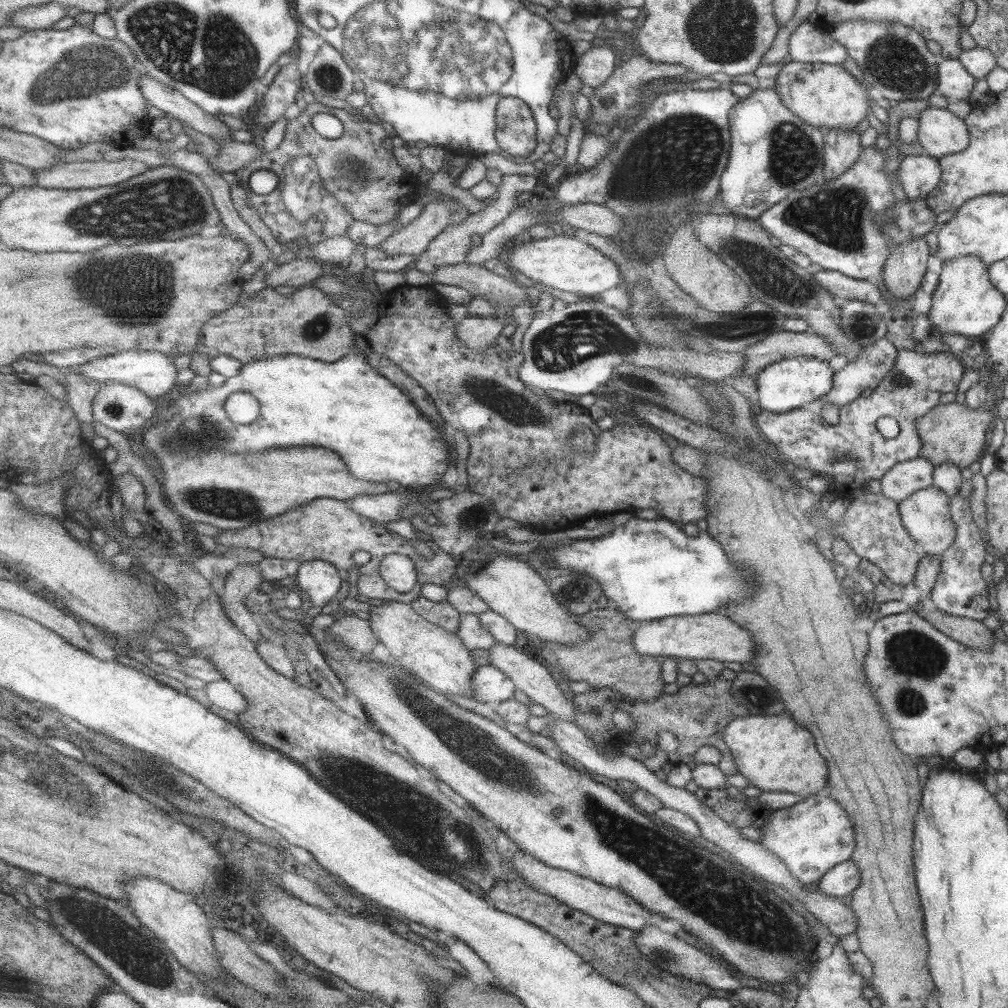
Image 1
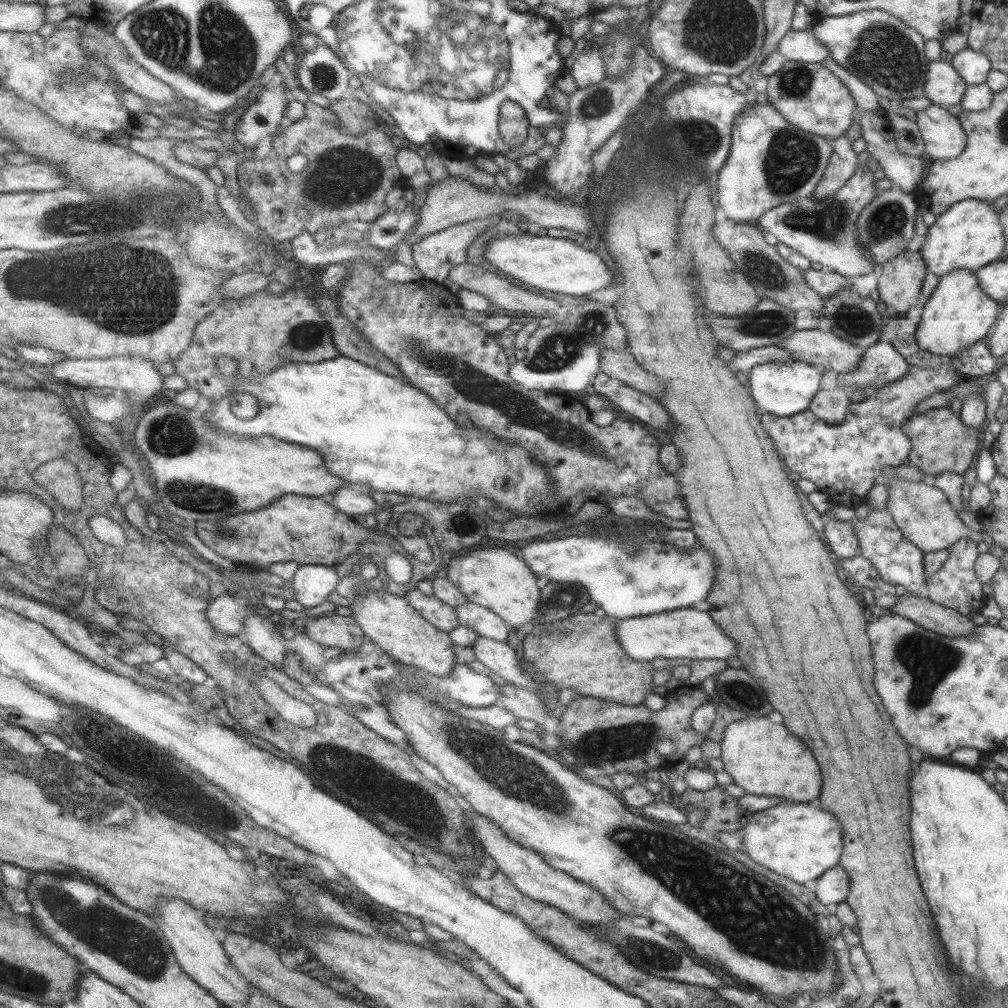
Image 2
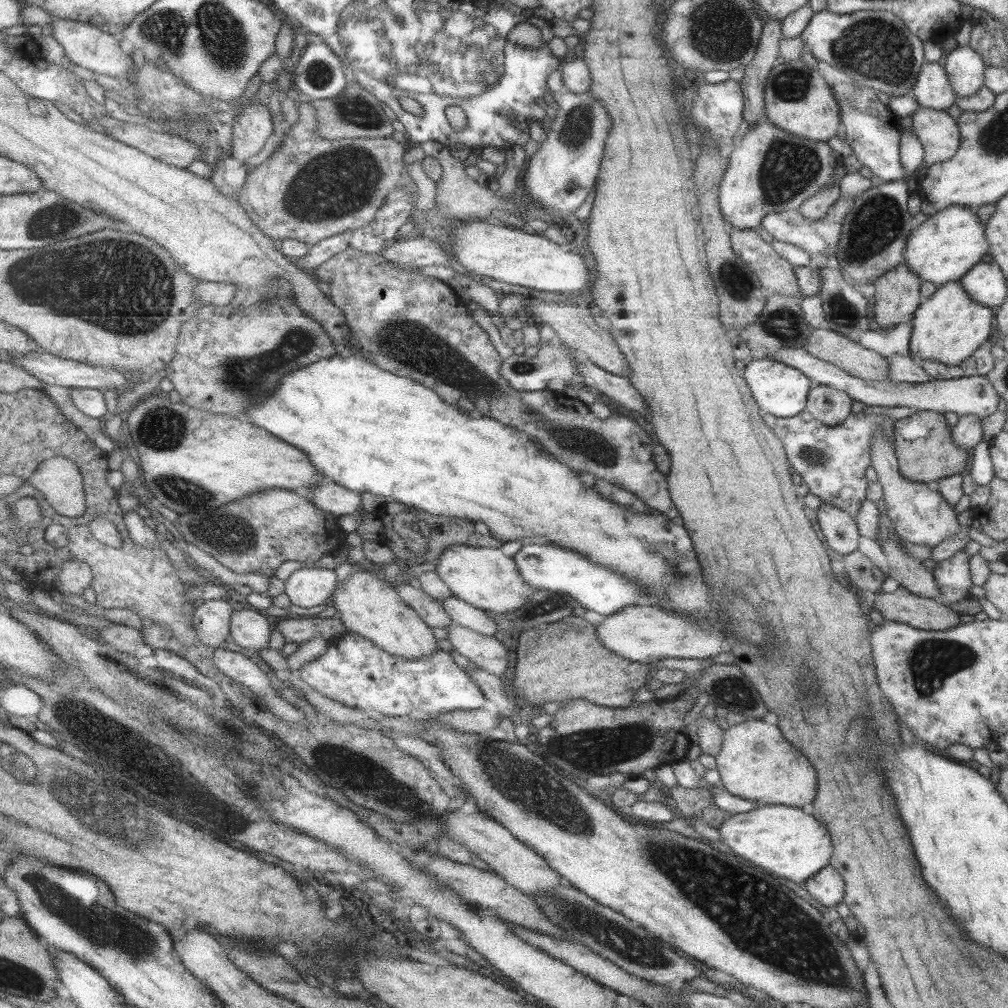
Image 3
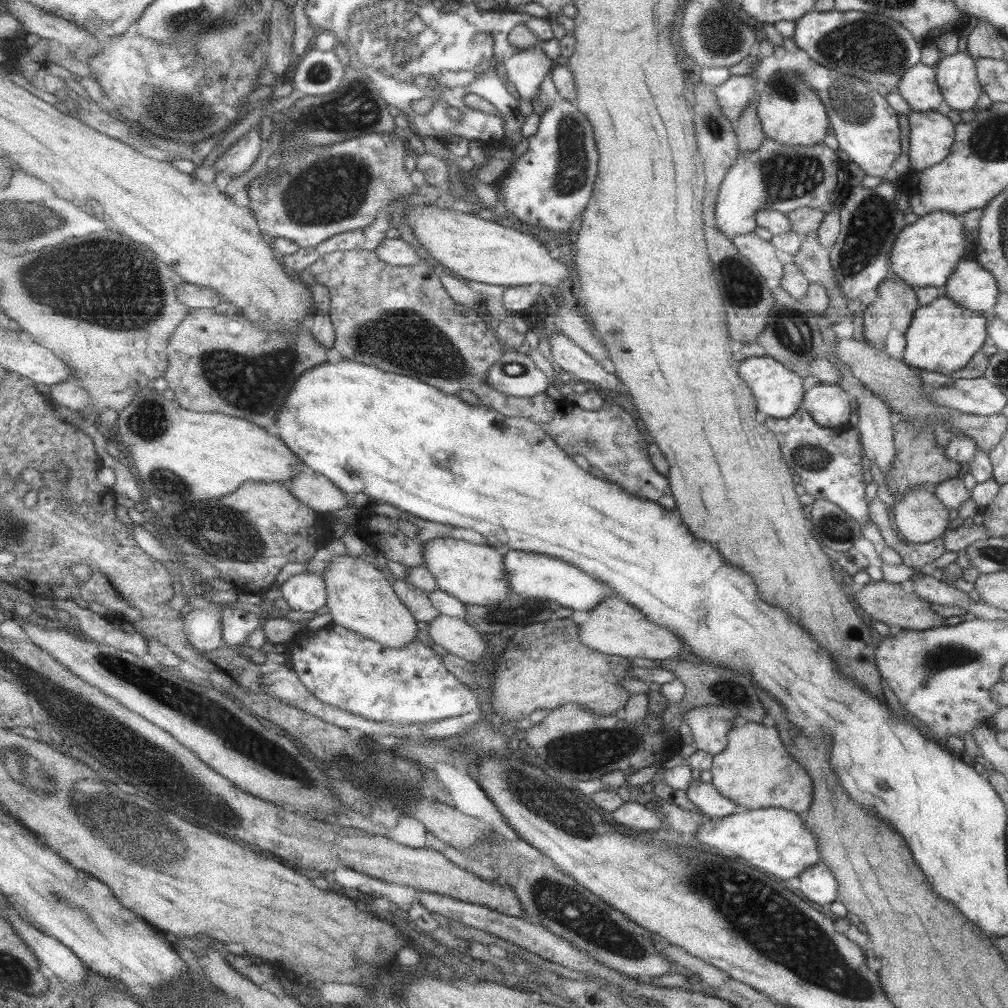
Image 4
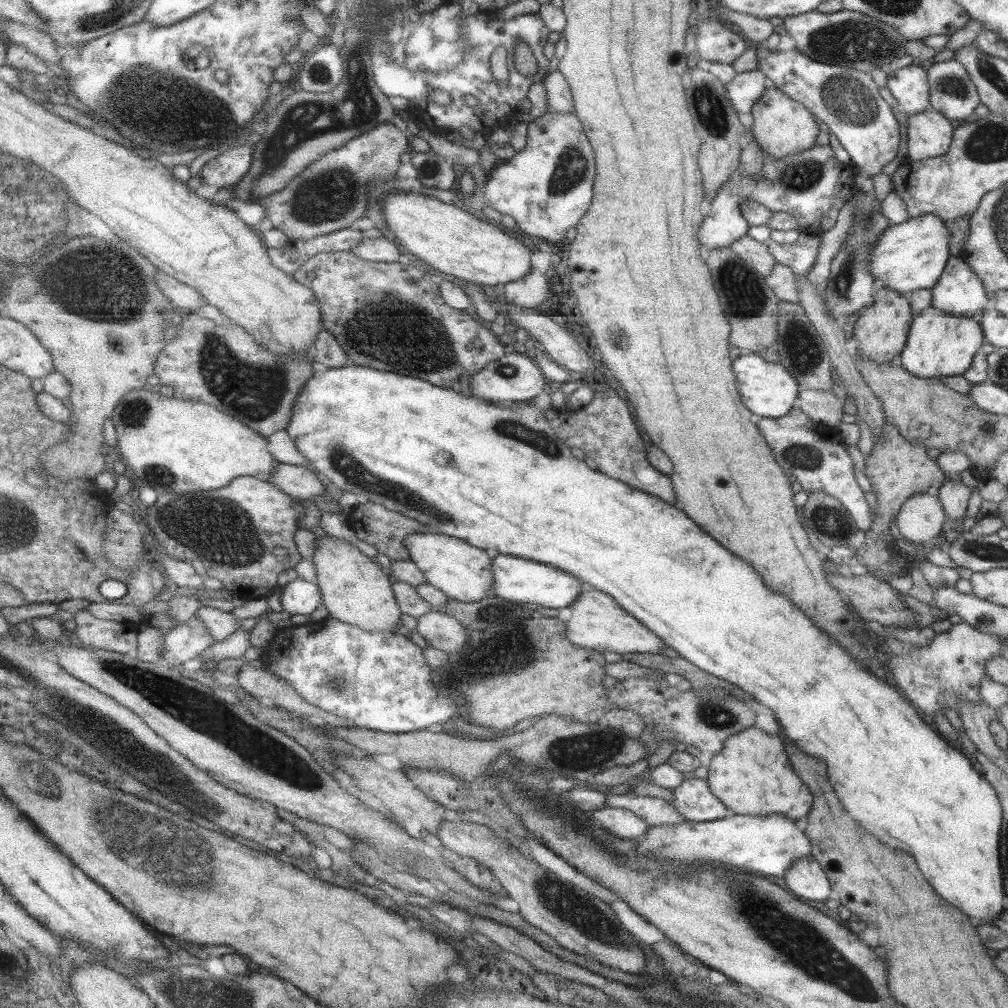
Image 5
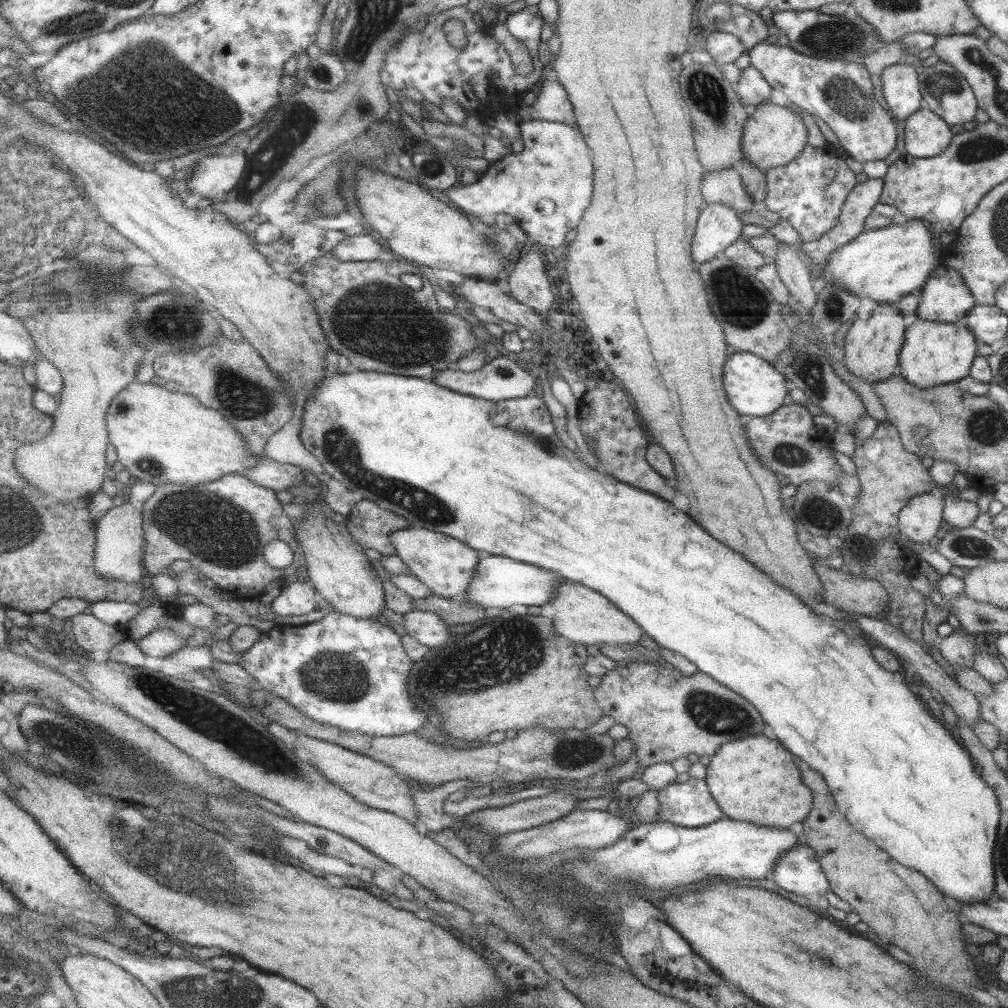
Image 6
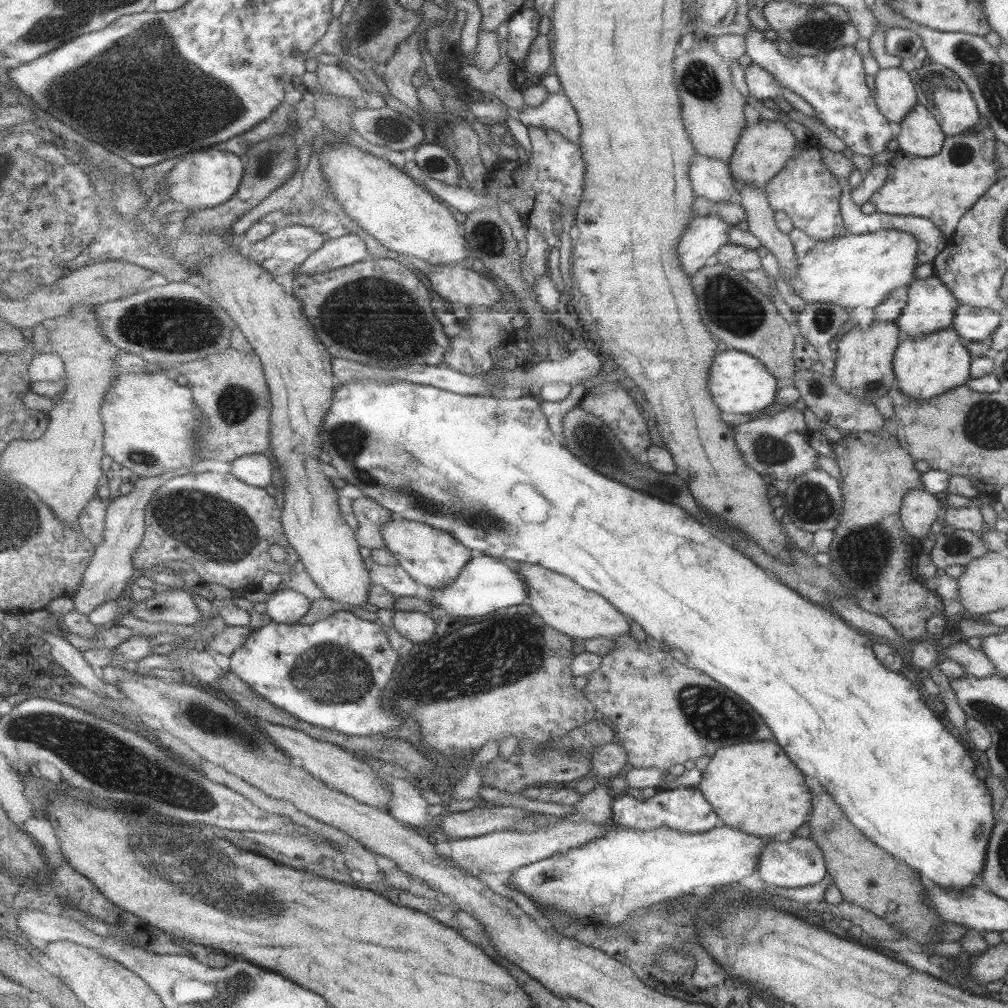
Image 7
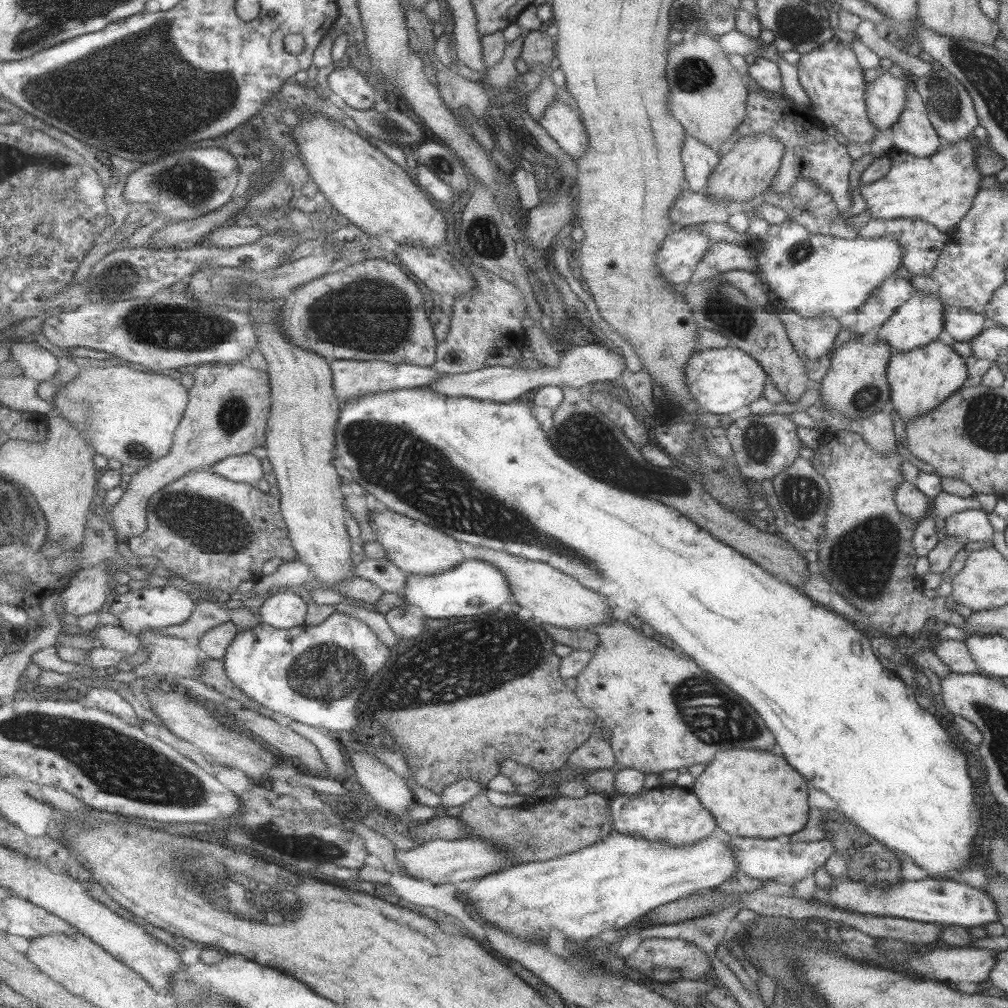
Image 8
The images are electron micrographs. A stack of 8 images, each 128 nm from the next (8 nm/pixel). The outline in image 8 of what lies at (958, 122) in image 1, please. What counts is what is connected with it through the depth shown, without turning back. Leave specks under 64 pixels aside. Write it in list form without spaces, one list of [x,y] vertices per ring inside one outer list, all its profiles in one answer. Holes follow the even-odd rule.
[[[913,84],[906,88],[903,105],[900,120],[889,131],[895,149],[917,157],[932,156],[944,142],[930,123],[924,101]]]

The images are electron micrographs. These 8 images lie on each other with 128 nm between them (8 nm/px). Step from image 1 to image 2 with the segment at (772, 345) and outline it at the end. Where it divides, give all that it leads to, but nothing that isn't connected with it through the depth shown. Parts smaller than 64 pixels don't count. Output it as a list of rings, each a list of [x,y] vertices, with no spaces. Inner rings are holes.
[[[819,329],[798,330],[792,337],[774,345],[785,348],[793,360],[802,360],[820,369],[844,374],[859,366],[865,353],[836,334]]]

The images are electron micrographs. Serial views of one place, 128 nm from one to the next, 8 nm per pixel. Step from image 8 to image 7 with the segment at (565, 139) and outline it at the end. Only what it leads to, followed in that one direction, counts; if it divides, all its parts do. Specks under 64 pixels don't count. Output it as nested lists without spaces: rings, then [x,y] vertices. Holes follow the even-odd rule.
[[[554,93],[542,106],[526,106],[524,111],[516,115],[528,128],[536,126],[552,129],[567,136],[570,142],[582,142],[581,116],[567,94],[562,96]]]

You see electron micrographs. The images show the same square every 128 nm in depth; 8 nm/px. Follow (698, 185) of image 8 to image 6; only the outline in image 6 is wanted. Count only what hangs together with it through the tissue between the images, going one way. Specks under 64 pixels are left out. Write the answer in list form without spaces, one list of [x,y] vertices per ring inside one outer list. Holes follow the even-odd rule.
[[[738,167],[705,171],[702,180],[702,199],[705,204],[723,204],[738,213],[762,205],[750,199],[744,189]]]

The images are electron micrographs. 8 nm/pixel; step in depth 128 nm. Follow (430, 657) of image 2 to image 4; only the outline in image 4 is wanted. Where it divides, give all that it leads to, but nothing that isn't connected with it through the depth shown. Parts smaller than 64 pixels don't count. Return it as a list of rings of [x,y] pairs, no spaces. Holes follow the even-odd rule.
[[[348,552],[347,556],[331,562],[325,577],[333,622],[394,648],[404,648],[418,639],[417,616],[398,595],[394,580],[386,576],[386,572],[382,572],[376,564]]]

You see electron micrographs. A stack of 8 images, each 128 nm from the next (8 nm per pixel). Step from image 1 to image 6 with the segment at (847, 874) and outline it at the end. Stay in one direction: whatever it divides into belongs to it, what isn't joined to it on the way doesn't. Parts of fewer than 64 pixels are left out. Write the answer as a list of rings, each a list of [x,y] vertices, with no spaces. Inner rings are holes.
[[[801,841],[786,849],[772,869],[774,882],[784,890],[806,896],[830,891],[829,880],[815,850]]]

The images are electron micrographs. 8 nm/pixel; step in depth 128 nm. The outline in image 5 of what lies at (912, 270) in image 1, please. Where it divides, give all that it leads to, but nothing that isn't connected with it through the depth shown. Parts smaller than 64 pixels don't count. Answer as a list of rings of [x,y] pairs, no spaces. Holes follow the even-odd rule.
[[[883,287],[877,290],[877,298],[872,305],[862,309],[860,317],[854,321],[853,339],[858,340],[857,354],[859,356],[873,360],[876,364],[882,364],[892,362],[894,356],[904,350],[915,316],[907,294]]]

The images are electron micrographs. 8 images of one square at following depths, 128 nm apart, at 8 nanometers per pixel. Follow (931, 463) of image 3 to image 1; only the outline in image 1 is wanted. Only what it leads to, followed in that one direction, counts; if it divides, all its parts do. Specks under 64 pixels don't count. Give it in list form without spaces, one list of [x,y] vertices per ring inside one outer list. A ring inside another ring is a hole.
[[[956,401],[945,405],[939,403],[931,408],[924,416],[915,420],[915,429],[921,440],[919,456],[926,458],[934,466],[951,462],[960,470],[968,468],[972,462],[978,462],[980,454],[986,452],[987,432],[996,418],[994,408],[994,402],[973,410],[973,408],[968,408],[965,403],[960,404]]]

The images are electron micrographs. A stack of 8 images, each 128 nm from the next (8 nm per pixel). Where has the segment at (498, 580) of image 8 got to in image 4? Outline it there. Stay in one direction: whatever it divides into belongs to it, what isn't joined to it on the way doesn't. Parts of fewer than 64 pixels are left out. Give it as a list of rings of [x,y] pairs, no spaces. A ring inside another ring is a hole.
[[[511,550],[506,555],[506,561],[506,569],[510,573],[510,582],[514,587],[514,592],[526,599],[555,601],[574,611],[588,612],[596,608],[602,600],[614,597],[614,593],[603,582],[558,558],[534,552]]]

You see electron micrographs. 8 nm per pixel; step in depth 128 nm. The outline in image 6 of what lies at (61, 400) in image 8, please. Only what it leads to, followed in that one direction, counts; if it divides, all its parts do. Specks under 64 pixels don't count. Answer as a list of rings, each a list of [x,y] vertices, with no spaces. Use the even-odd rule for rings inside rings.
[[[134,381],[116,396],[107,419],[118,460],[138,480],[158,487],[164,483],[200,484],[227,474],[245,474],[248,467],[262,459],[247,448],[245,438],[222,412],[206,408],[196,396],[181,389],[168,390],[164,381]]]

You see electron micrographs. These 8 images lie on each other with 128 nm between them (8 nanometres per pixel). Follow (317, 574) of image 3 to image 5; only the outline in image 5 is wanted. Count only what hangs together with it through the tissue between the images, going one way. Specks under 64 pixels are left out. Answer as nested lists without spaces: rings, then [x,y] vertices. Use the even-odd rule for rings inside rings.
[[[301,578],[281,589],[281,593],[283,595],[283,608],[291,615],[311,615],[325,605],[321,585]]]

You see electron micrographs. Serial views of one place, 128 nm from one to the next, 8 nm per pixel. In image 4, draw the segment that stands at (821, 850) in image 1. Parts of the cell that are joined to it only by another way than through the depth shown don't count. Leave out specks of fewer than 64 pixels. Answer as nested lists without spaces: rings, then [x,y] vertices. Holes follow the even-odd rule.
[[[784,808],[744,809],[723,818],[708,818],[693,835],[698,843],[706,844],[724,856],[734,854],[736,858],[742,858],[752,866],[784,880],[800,876],[805,868],[821,860],[817,838],[809,831],[803,815]]]

